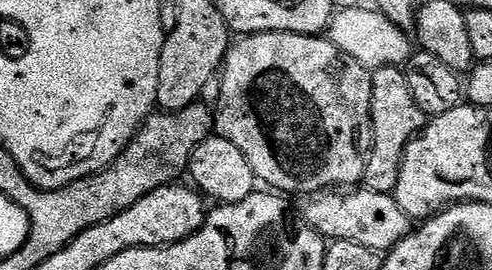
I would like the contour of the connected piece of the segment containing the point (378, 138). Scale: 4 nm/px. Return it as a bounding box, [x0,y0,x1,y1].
[363,67,427,193]

